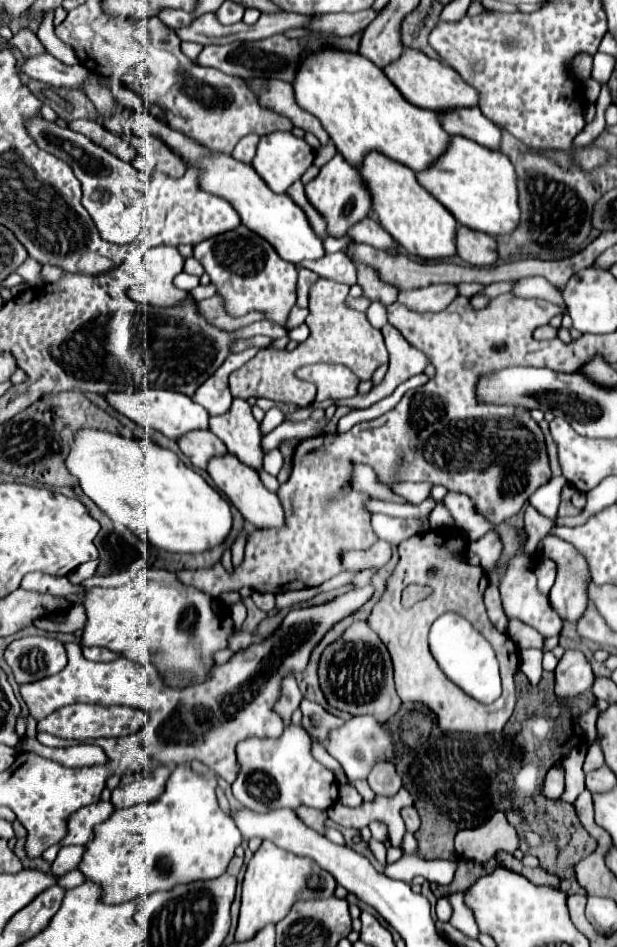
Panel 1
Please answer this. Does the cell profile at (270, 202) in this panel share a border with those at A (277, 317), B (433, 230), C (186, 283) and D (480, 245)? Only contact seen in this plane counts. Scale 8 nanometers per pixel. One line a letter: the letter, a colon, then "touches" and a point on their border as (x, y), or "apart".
A: touches (269, 243)
B: apart
C: apart
D: apart

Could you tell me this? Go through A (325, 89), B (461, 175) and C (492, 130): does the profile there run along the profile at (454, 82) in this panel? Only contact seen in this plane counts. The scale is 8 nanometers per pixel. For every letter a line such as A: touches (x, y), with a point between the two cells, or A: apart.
A: touches (404, 96)
B: apart
C: touches (459, 107)

